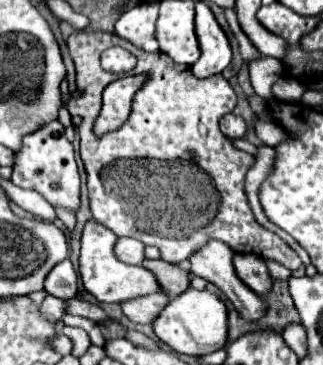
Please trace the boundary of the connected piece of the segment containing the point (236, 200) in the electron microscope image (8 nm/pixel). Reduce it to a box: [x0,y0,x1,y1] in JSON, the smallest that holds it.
[68,30,302,270]

